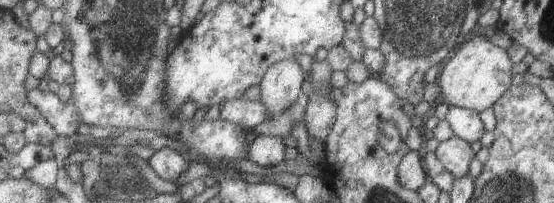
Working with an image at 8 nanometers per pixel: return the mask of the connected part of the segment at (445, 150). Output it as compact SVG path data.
M455 135L448 140L439 142L434 154L454 178L467 174L469 161L475 157L469 144Z

